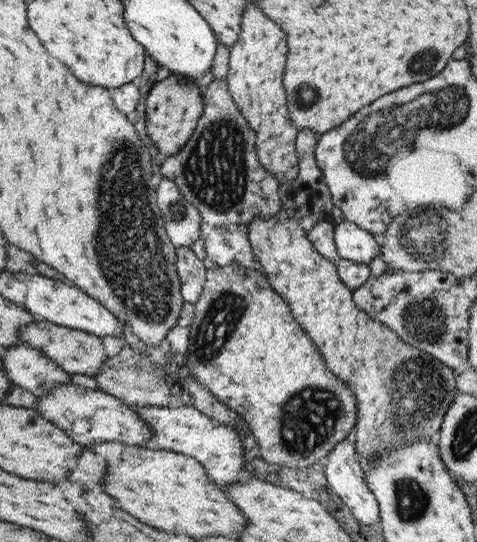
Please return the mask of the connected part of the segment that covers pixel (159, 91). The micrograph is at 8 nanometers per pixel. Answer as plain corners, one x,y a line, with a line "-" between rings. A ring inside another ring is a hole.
170,73
163,80
152,84
146,94
145,109
147,144
154,145
158,153
168,157
178,153
192,135
203,110
201,91
192,79
185,80
180,75

